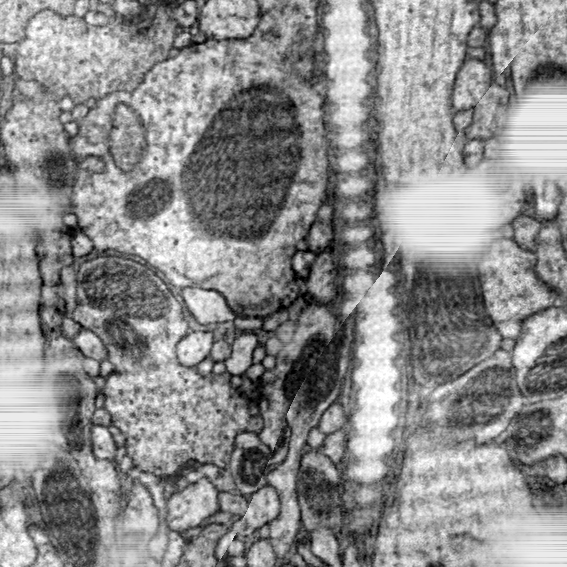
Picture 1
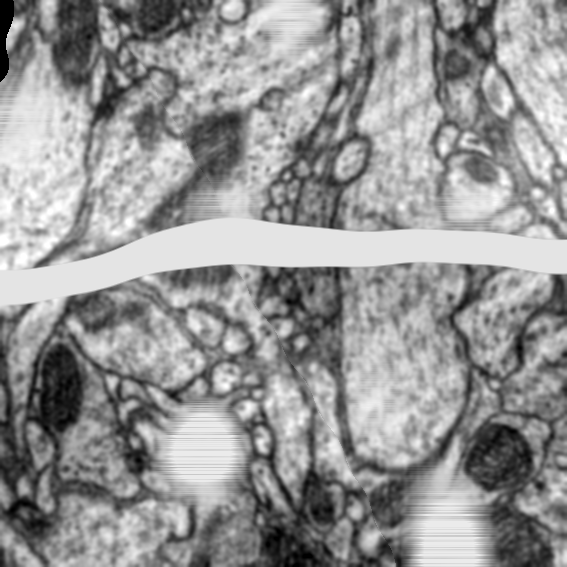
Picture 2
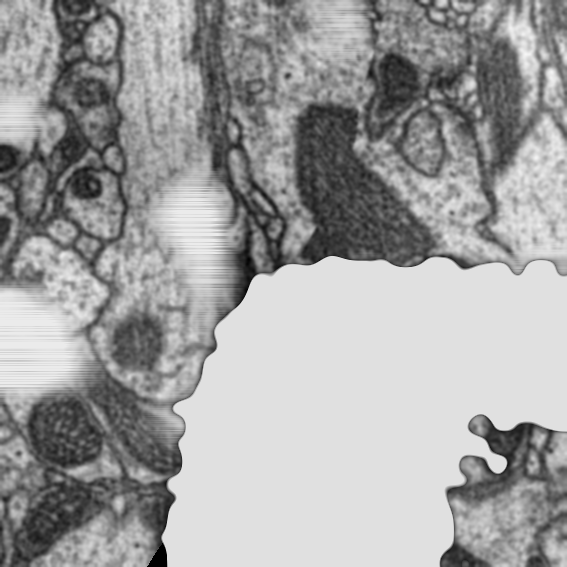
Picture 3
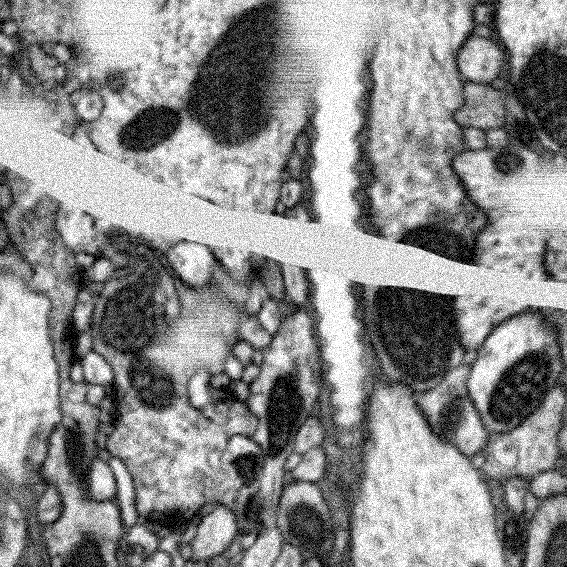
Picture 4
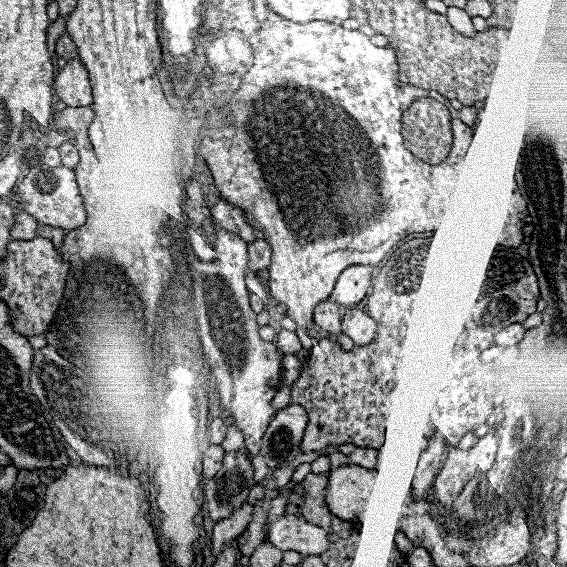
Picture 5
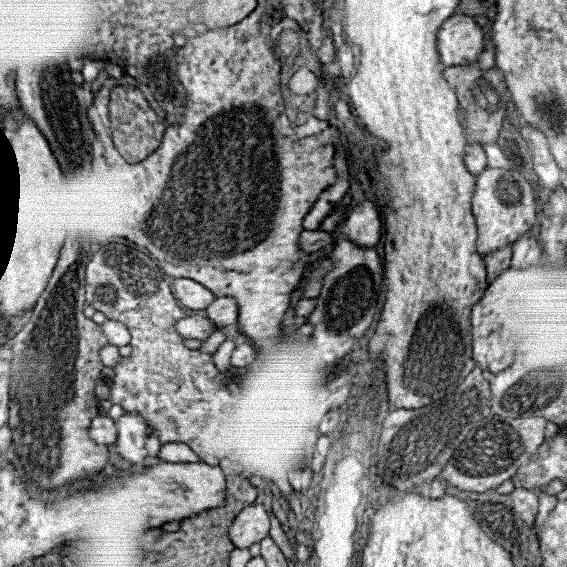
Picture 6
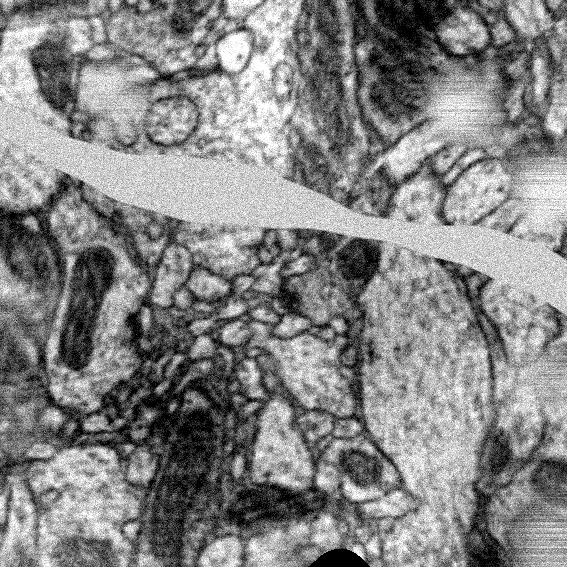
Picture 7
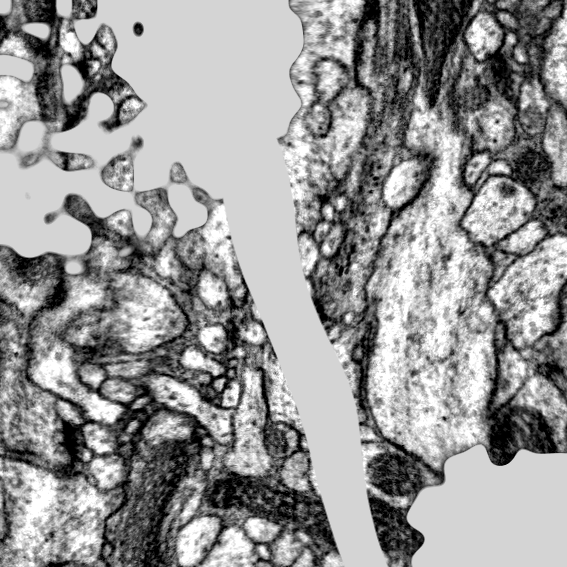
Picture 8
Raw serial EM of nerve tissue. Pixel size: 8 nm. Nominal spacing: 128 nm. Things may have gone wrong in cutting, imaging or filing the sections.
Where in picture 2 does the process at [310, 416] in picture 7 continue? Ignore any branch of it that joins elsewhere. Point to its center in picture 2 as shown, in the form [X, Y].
[324, 504]

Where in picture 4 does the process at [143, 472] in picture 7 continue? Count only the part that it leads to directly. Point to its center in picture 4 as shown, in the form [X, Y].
[101, 484]

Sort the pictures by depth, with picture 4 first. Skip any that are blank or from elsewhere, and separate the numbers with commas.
4, 1, 5, 6, 3, 2, 8, 7

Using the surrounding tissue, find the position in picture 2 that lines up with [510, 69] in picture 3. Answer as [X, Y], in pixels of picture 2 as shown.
[67, 39]

